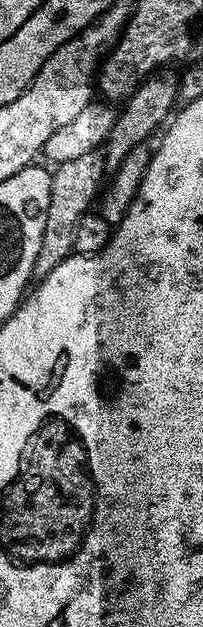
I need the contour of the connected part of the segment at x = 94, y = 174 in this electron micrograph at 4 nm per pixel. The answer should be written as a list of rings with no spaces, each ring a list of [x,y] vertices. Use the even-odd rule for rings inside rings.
[[[97,149],[88,153],[82,153],[82,157],[73,157],[71,161],[55,164],[56,171],[50,175],[51,187],[49,207],[44,211],[44,228],[42,229],[42,241],[38,250],[38,257],[34,257],[32,269],[33,276],[43,277],[54,269],[67,256],[73,254],[74,229],[78,227],[82,217],[89,214],[92,202],[96,194],[101,194],[106,183],[108,166],[104,160],[103,150]]]

